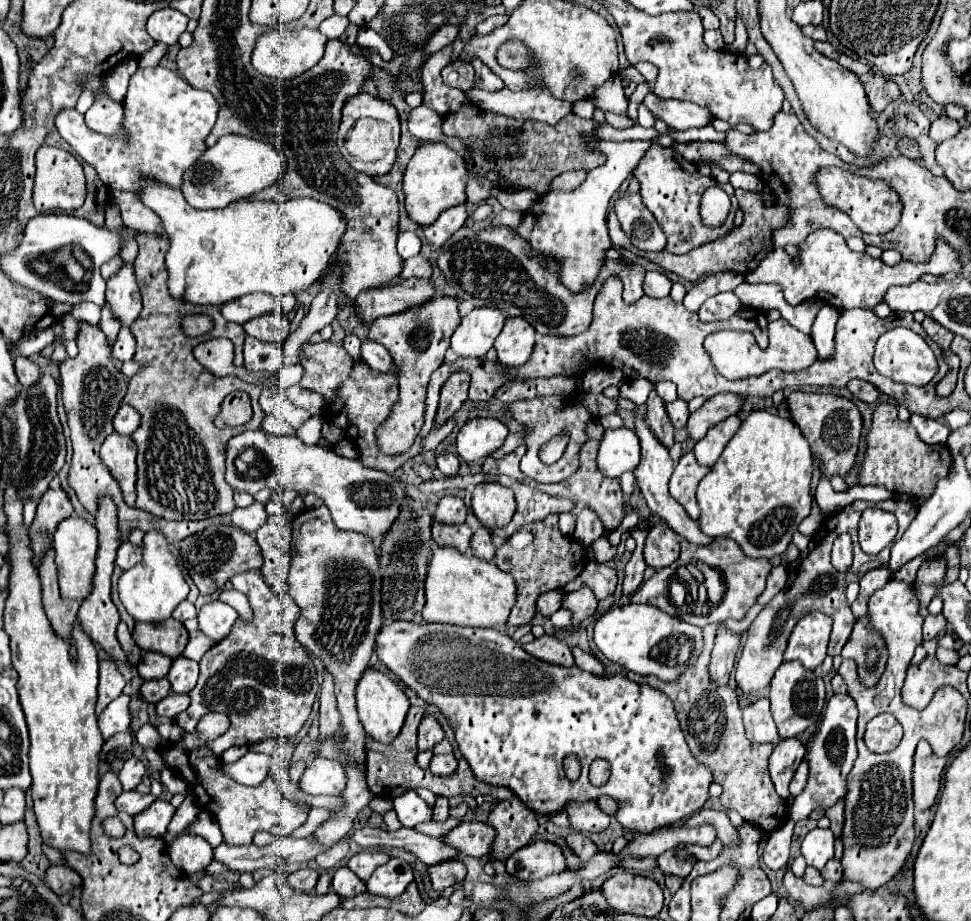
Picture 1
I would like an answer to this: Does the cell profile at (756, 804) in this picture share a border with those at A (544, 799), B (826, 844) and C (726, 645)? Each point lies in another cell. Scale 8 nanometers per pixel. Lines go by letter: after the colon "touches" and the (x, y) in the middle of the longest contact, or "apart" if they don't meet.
A: touches (677, 721)
B: apart
C: touches (710, 659)

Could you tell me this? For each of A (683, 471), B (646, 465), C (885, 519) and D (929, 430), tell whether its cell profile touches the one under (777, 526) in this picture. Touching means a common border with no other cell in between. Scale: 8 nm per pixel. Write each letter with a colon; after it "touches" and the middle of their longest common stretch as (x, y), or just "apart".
A: touches (696, 493)
B: touches (703, 531)
C: apart
D: apart

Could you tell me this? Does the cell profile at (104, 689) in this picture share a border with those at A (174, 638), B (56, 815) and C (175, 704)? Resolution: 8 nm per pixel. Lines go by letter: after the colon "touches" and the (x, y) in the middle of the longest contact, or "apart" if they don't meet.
A: apart
B: touches (96, 689)
C: apart

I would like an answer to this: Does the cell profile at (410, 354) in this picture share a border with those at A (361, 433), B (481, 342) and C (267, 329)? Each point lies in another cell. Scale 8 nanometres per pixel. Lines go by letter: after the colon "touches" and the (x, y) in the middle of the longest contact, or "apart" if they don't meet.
A: touches (385, 420)
B: touches (453, 332)
C: apart

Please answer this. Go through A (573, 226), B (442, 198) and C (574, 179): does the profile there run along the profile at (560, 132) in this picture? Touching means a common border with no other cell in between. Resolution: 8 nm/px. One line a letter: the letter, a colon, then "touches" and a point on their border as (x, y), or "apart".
A: touches (595, 149)
B: touches (467, 176)
C: touches (566, 171)

